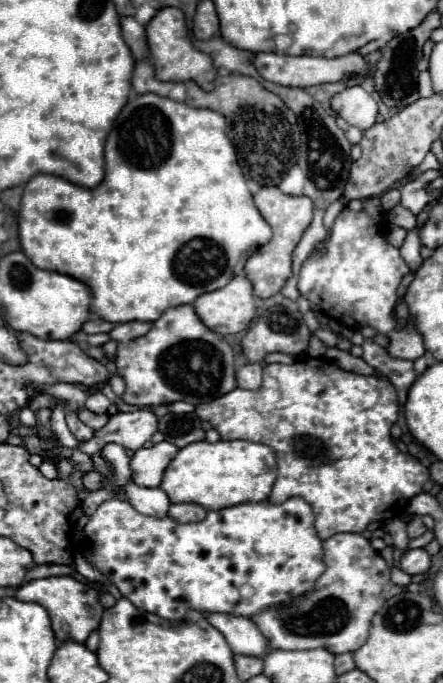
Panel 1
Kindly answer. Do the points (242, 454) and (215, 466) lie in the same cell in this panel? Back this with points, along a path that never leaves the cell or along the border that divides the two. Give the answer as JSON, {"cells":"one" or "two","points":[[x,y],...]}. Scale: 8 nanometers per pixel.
{"cells":"one","points":[[221,449]]}

